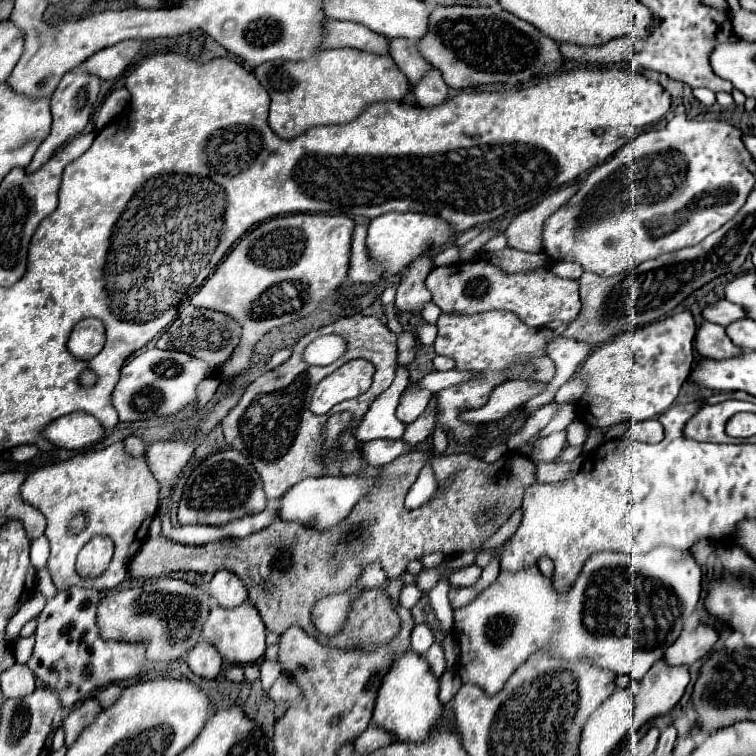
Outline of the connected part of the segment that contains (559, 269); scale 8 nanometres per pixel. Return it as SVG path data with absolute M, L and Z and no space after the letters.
M554 263L550 271L556 277L564 277L564 279L576 279L582 275L582 267L578 267L578 263Z

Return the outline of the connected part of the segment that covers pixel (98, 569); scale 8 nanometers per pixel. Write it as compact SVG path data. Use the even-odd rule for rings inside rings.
M94 537L78 555L78 573L82 577L98 577L106 571L110 563L110 539L108 537ZM84 557L86 557L86 571L84 571Z

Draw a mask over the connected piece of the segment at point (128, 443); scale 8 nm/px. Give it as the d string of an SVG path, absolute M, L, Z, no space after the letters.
M134 434L127 437L123 443L125 450L133 456L141 455L145 451L144 442Z

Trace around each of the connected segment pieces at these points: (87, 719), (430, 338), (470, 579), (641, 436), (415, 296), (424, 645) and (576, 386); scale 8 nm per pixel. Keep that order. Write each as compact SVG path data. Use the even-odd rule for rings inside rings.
M90 697L82 701L74 711L64 719L64 731L66 731L66 747L70 747L78 735L96 719L96 715L102 711L100 703L96 697Z
M420 321L420 325L418 325L418 339L420 339L420 343L434 343L436 339L436 325Z
M466 565L466 567L460 567L460 569L452 571L448 581L454 587L470 587L478 581L478 577L480 577L480 573L476 573L476 565Z
M646 419L646 421L632 423L630 429L626 431L626 437L632 437L644 443L656 443L664 437L664 433L662 433L662 425L658 419Z
M422 255L416 263L408 265L402 275L395 295L395 305L401 311L420 313L426 303L432 301L432 293L426 289L424 279L432 269L432 261Z
M418 623L412 629L412 651L418 653L418 655L424 655L430 649L432 643L434 643L432 629L426 623Z
M572 377L570 381L566 381L566 383L558 389L554 401L556 401L556 403L574 403L584 391L586 391L586 385L584 385L580 379Z

